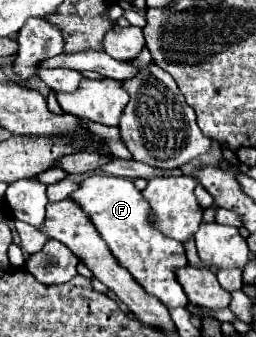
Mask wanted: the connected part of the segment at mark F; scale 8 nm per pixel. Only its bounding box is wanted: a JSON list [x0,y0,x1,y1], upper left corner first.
[68,174,188,308]

